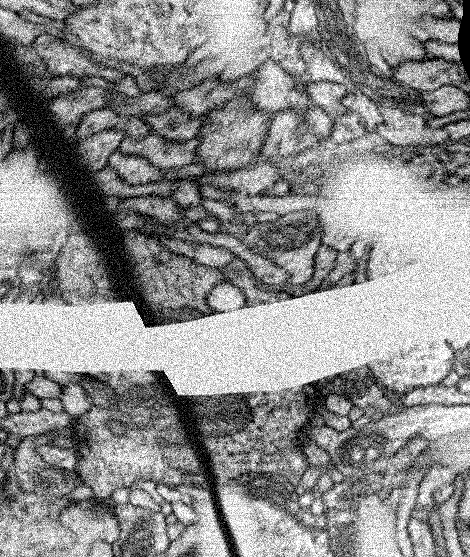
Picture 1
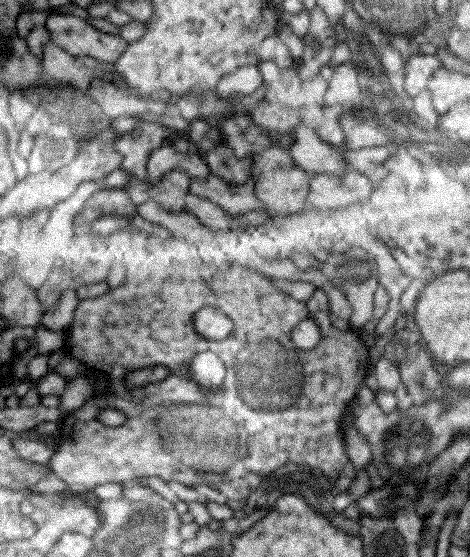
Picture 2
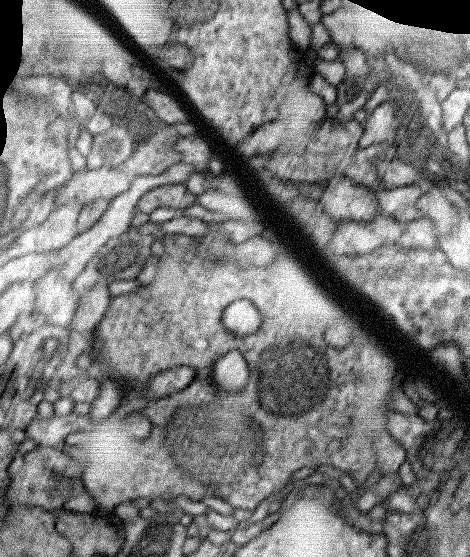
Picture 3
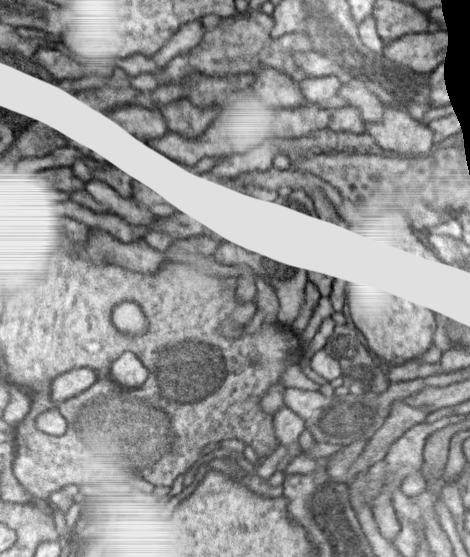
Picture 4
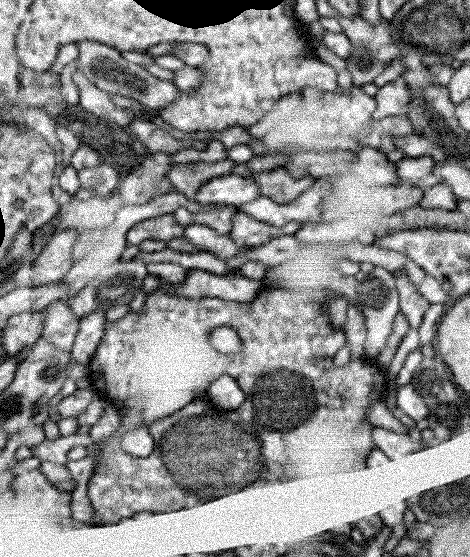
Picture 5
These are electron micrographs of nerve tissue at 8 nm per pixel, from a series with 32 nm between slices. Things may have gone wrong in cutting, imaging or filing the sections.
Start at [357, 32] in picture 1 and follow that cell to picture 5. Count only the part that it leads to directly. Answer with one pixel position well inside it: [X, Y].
[460, 87]

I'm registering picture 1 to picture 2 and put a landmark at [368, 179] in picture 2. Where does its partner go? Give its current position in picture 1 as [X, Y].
[330, 115]

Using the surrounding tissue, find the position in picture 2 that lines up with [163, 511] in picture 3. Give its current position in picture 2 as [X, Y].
[153, 495]

